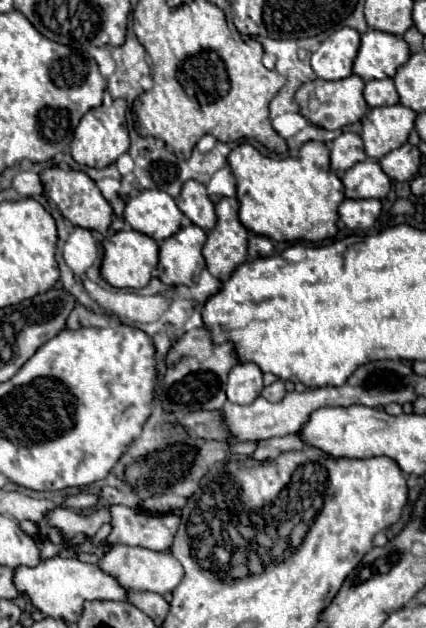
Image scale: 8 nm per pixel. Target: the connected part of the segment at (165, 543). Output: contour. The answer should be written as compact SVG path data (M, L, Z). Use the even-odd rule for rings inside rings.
M110 506L112 510L112 534L104 540L110 544L142 546L156 552L170 550L174 534L180 526L176 514L144 514L128 506Z

